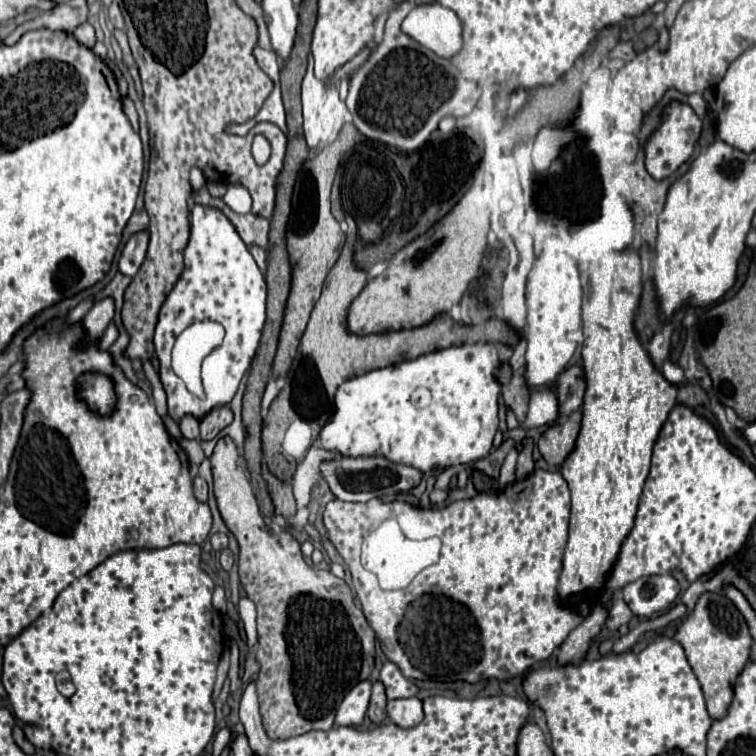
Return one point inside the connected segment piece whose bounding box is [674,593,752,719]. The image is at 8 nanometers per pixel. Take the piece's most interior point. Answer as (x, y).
(717, 642)

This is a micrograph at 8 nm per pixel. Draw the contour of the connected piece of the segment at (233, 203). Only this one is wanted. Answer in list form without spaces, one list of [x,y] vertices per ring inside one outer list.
[[[240,184],[228,185],[226,195],[222,199],[236,213],[250,213],[252,210],[252,198],[248,190]]]

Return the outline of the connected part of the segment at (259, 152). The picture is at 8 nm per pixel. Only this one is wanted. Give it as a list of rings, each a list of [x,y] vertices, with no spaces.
[[[256,135],[254,143],[252,143],[252,155],[254,155],[254,161],[258,165],[264,165],[270,157],[270,147],[268,147],[268,141],[262,137],[262,135]]]

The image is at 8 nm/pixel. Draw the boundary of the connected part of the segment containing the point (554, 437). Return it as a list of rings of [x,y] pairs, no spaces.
[[[574,411],[568,419],[548,427],[546,433],[540,437],[538,449],[550,465],[560,465],[574,449],[574,443],[580,431],[580,417],[582,413]]]

